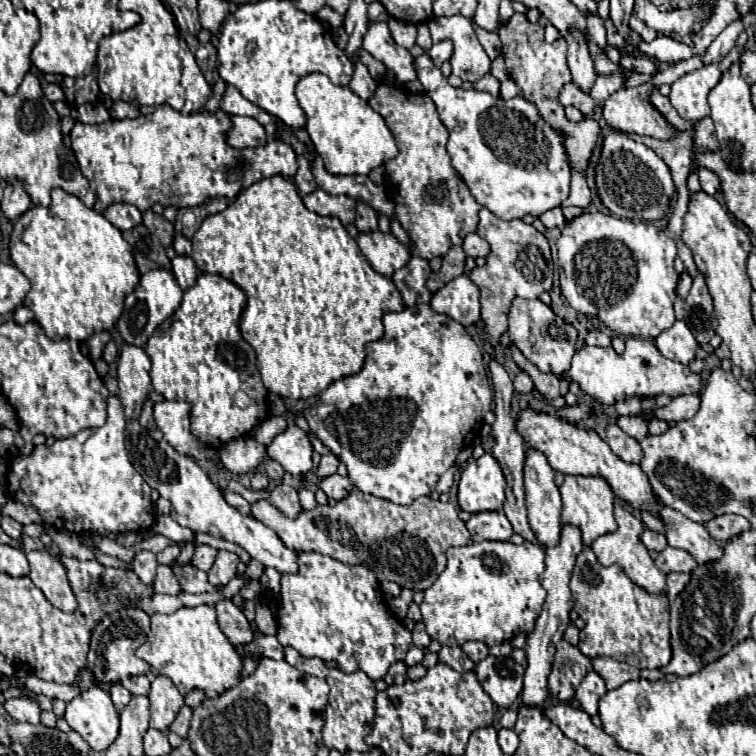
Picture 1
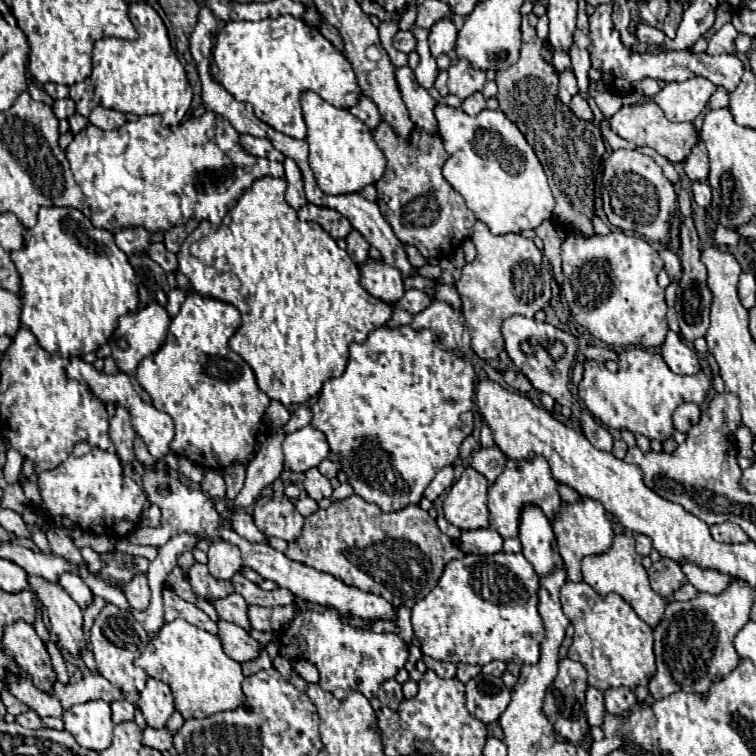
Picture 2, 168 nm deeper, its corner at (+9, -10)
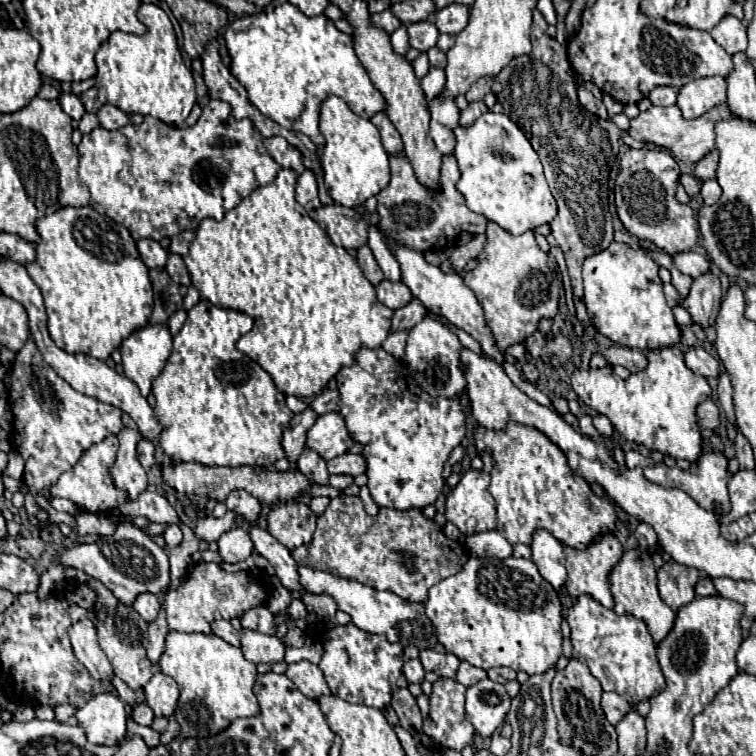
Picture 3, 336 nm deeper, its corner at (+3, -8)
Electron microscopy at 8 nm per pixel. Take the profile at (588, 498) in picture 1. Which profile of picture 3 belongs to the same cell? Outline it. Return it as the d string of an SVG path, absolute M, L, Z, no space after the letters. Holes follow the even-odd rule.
M610 533L610 535L598 537L590 547L586 547L582 551L564 547L564 555L566 555L566 569L568 569L566 589L570 593L570 599L576 603L576 599L580 595L590 595L598 603L602 603L606 609L612 609L614 607L614 599L612 599L612 593L610 593L608 575L610 575L610 569L614 569L614 565L618 565L618 561L624 555L624 549L622 549L620 541Z

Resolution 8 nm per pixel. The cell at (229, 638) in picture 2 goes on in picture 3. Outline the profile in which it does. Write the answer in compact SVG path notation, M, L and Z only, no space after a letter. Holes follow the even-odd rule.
M244 629L242 631L242 653L252 663L282 663L286 645L274 635L264 635L258 631Z

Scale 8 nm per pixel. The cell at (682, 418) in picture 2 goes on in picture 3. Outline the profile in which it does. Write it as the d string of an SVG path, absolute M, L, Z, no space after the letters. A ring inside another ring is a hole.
M706 399L706 401L698 407L698 419L700 419L700 425L702 425L704 429L718 429L720 423L722 423L718 405L716 405L712 399Z

